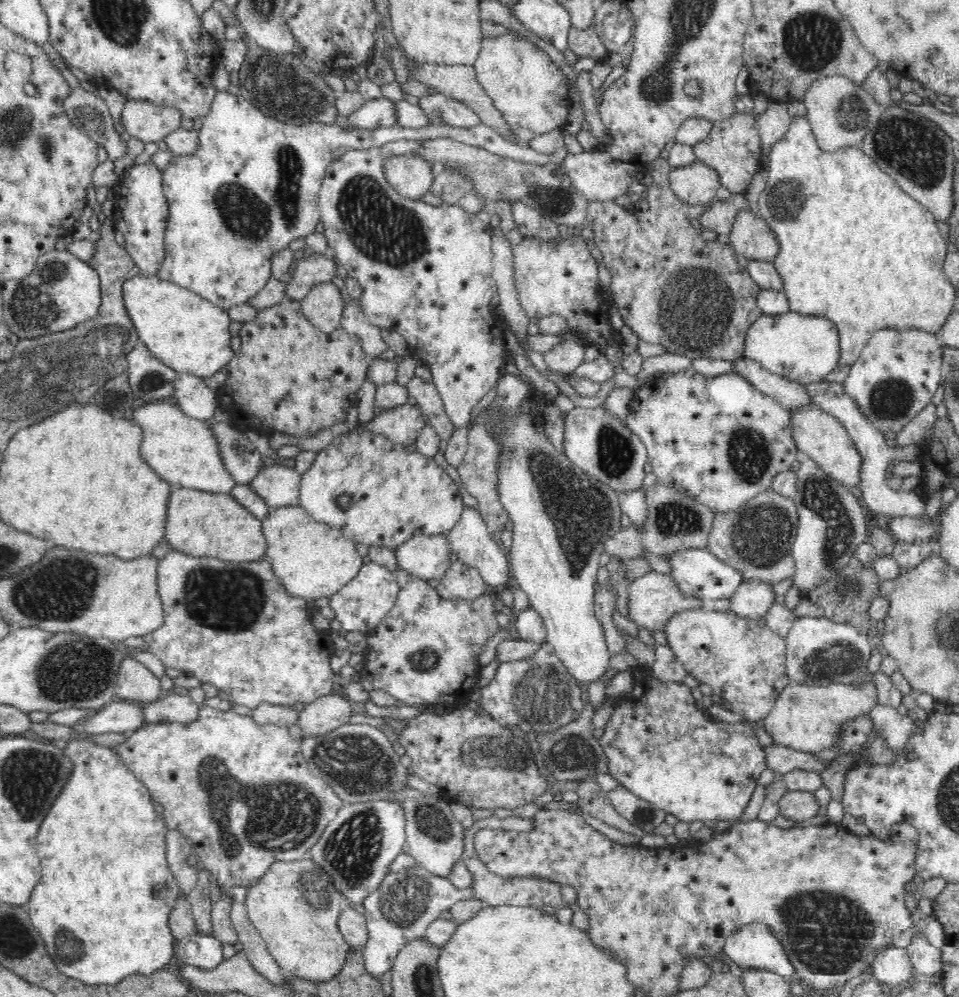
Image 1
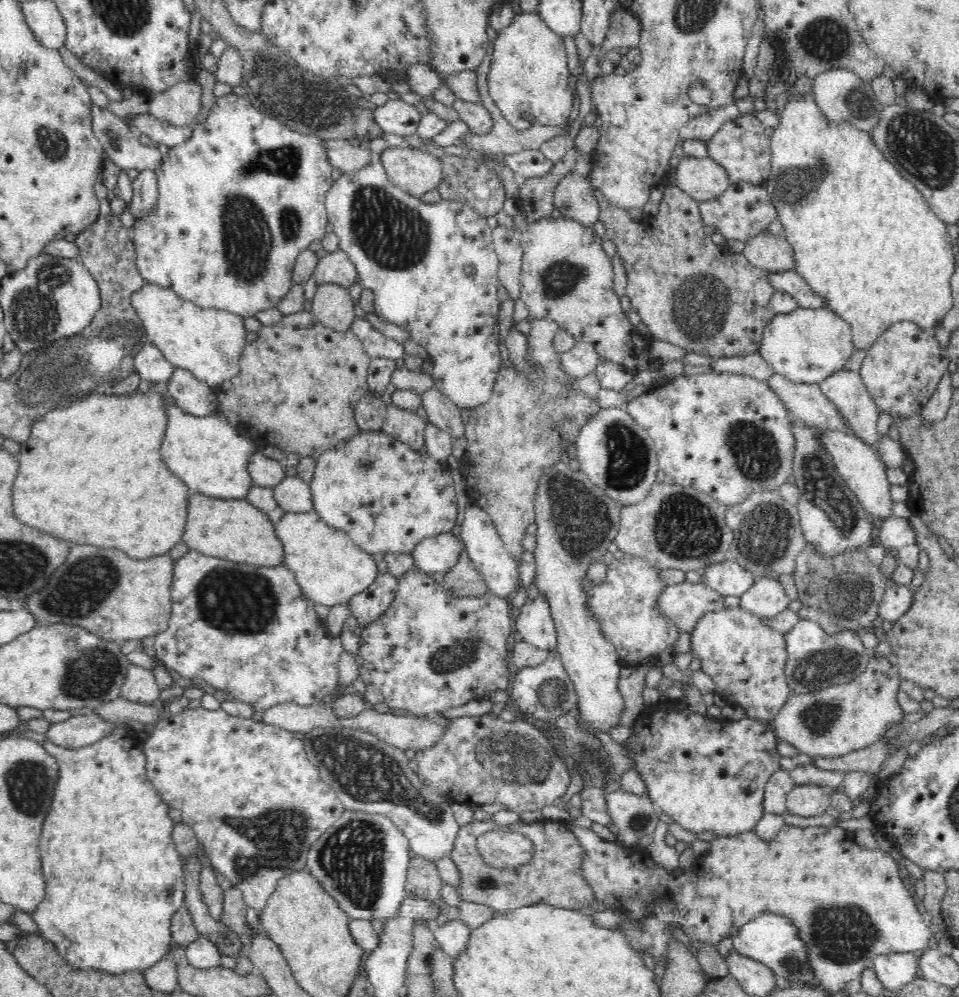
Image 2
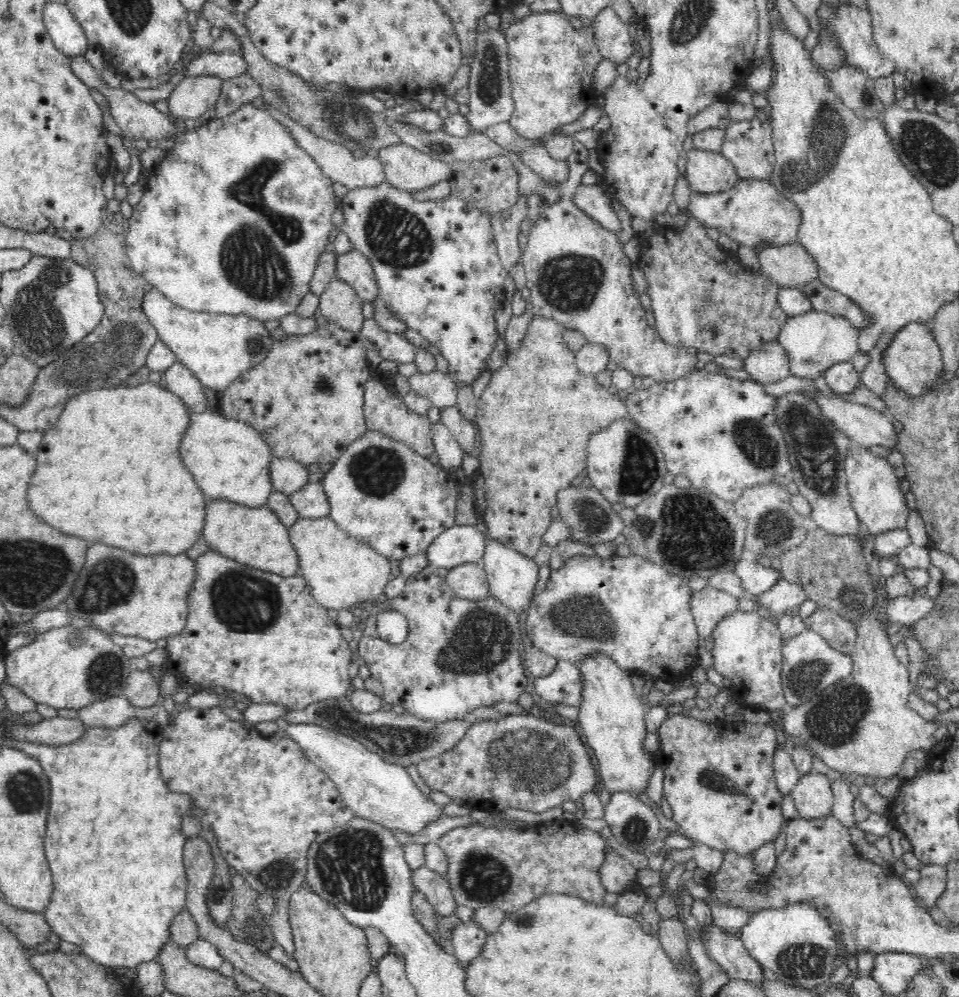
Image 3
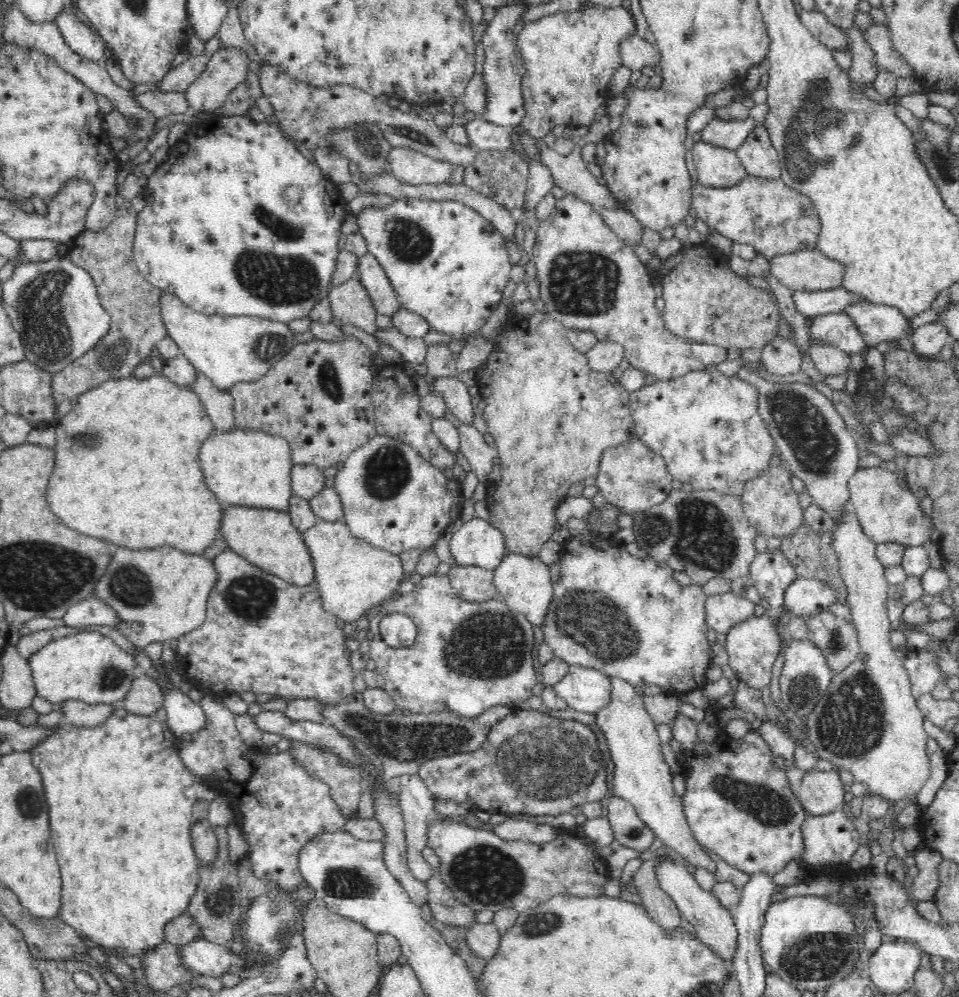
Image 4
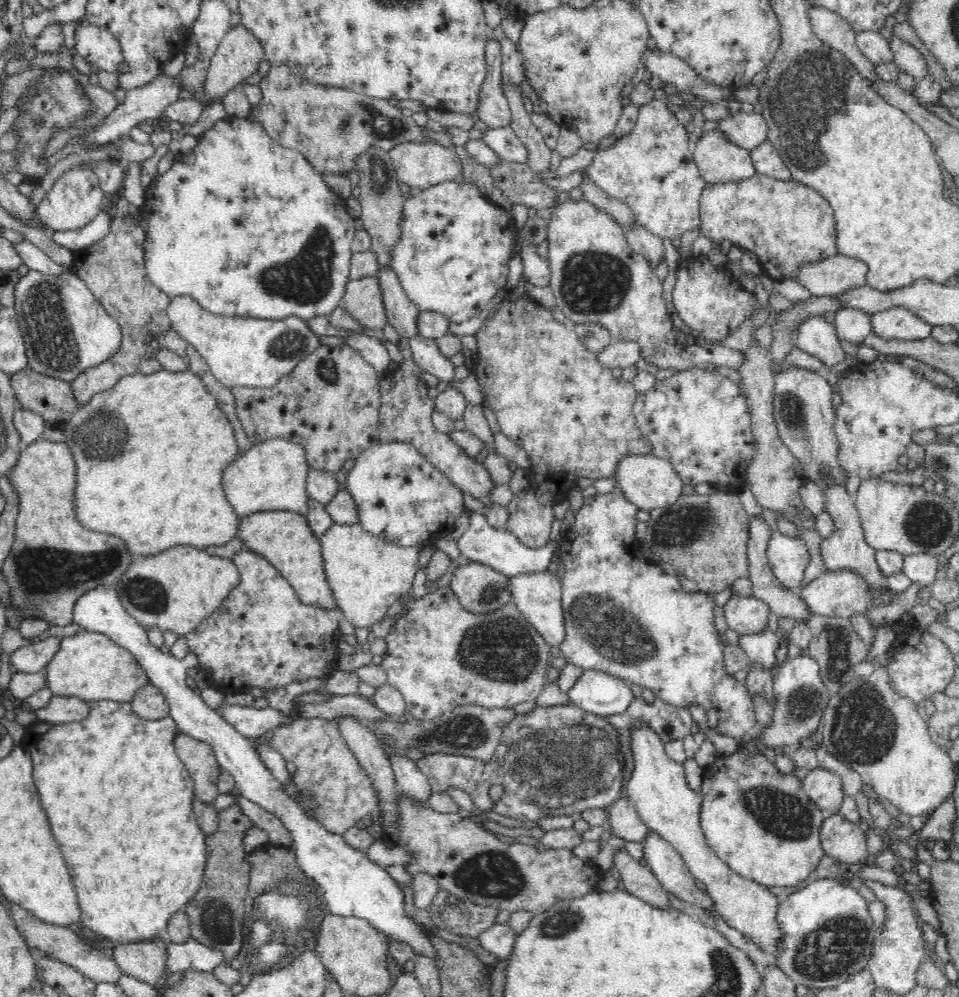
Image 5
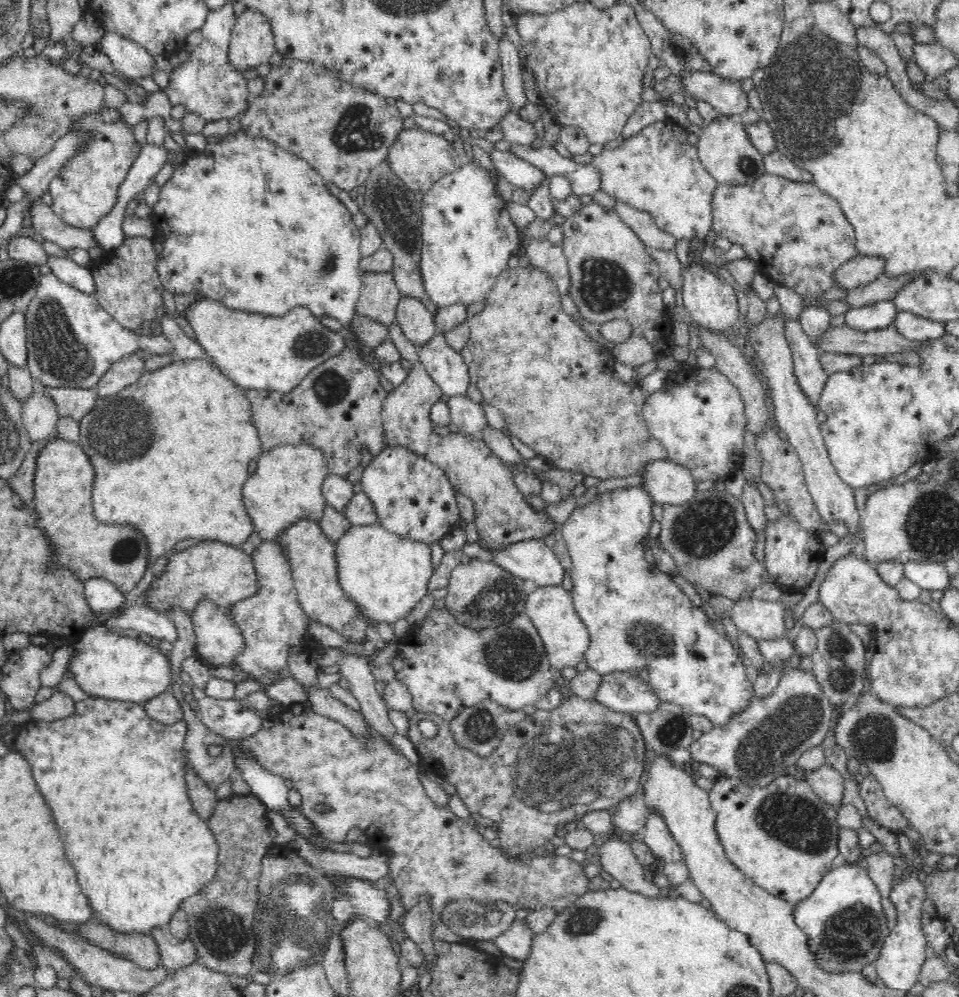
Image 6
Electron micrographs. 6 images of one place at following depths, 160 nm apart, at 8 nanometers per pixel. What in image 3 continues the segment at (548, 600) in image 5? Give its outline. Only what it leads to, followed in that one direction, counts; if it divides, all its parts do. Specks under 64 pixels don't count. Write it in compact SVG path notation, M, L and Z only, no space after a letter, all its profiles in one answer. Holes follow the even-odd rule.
M476 519L472 523L475 530L482 534L483 542L485 542L480 562L483 565L483 570L486 571L490 597L496 598L517 613L525 612L535 598L534 588L536 588L537 584L540 584L538 564L533 559L508 548L500 540L494 540L493 537L490 537L488 528L485 528L482 519Z

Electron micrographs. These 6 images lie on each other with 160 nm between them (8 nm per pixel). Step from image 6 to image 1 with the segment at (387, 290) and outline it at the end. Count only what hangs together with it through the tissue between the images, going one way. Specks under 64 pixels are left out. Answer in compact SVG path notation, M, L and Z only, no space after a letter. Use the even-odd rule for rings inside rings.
M332 282L314 285L300 301L303 316L319 332L335 332L341 327L342 293Z

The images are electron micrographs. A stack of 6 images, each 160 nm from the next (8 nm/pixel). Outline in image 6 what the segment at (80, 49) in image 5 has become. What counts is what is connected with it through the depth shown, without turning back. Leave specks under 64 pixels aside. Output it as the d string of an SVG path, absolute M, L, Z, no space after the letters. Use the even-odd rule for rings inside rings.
M104 29L104 36L97 45L111 59L116 70L123 78L146 78L154 72L154 55L146 54L146 50L132 40L126 40L121 33Z

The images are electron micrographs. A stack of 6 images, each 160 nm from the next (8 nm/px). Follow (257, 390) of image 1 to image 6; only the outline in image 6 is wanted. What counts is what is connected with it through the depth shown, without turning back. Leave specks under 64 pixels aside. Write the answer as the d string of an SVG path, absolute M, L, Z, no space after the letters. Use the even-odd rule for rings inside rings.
M346 348L342 353L310 370L290 393L244 390L244 399L250 403L251 426L254 426L255 432L260 436L259 442L264 450L282 444L311 445L322 450L327 471L341 477L346 477L358 467L364 454L378 454L388 445L382 424L382 405L386 396L386 390L380 384L376 370L352 348Z

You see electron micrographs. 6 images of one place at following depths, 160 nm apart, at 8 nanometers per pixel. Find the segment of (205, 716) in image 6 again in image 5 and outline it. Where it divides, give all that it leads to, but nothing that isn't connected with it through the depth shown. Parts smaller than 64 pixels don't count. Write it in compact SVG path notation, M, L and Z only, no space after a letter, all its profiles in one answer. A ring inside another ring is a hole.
M222 701L220 710L216 711L240 734L250 739L262 737L262 734L268 730L274 731L294 722L292 714L282 715L280 711L269 706L259 709L254 706L244 707Z

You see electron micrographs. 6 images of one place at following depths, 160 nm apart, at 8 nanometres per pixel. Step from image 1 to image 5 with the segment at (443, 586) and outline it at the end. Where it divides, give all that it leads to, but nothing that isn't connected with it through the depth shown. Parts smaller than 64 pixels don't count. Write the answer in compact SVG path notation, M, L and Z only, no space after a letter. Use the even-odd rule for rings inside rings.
M462 561L451 576L450 587L458 603L470 612L494 612L512 602L507 576L474 561Z

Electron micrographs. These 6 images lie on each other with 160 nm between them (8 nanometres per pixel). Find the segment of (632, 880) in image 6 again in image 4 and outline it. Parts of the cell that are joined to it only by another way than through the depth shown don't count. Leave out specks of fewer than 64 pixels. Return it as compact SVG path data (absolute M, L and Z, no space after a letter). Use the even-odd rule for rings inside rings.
M654 860L644 861L640 869L632 877L633 885L642 899L643 906L667 934L674 935L680 927L682 918L675 902L659 885L655 876Z

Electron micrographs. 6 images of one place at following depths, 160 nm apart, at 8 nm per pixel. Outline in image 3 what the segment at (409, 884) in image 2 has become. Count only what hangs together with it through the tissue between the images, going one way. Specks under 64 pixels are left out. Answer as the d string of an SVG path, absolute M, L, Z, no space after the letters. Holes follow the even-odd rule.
M426 866L412 871L413 886L435 909L437 915L450 916L457 907L450 883L445 876L433 872Z

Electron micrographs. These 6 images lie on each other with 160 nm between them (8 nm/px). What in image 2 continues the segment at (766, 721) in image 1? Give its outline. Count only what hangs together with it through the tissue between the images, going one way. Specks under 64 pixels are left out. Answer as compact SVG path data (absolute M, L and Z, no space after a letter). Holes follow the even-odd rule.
M883 655L871 657L866 670L849 683L826 687L813 694L792 693L786 700L778 714L770 721L778 741L786 741L798 748L800 753L820 758L834 758L844 756L854 750L868 748L878 743L886 730L904 719L904 709L898 705L898 692L900 688L899 669L892 665Z

